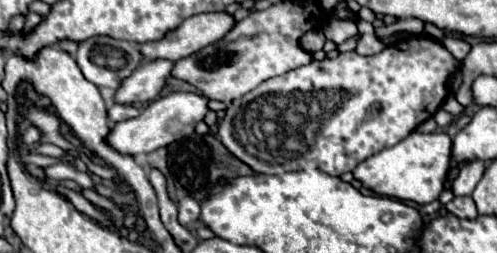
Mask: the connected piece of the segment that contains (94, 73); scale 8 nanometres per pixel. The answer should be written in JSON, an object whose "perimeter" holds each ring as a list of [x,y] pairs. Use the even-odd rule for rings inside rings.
{"perimeter":[[[93,36],[79,44],[75,60],[87,80],[115,90],[121,80],[131,76],[143,62],[143,54],[137,44],[113,40],[109,36]]]}

